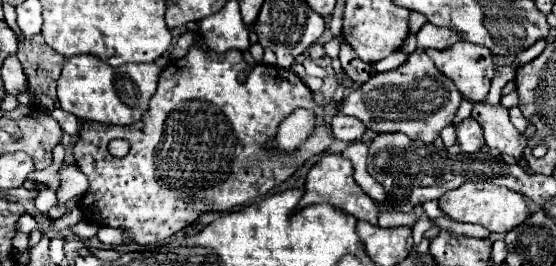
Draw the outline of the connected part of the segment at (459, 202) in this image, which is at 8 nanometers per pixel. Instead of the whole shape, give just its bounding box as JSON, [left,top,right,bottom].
[440,184,530,234]

